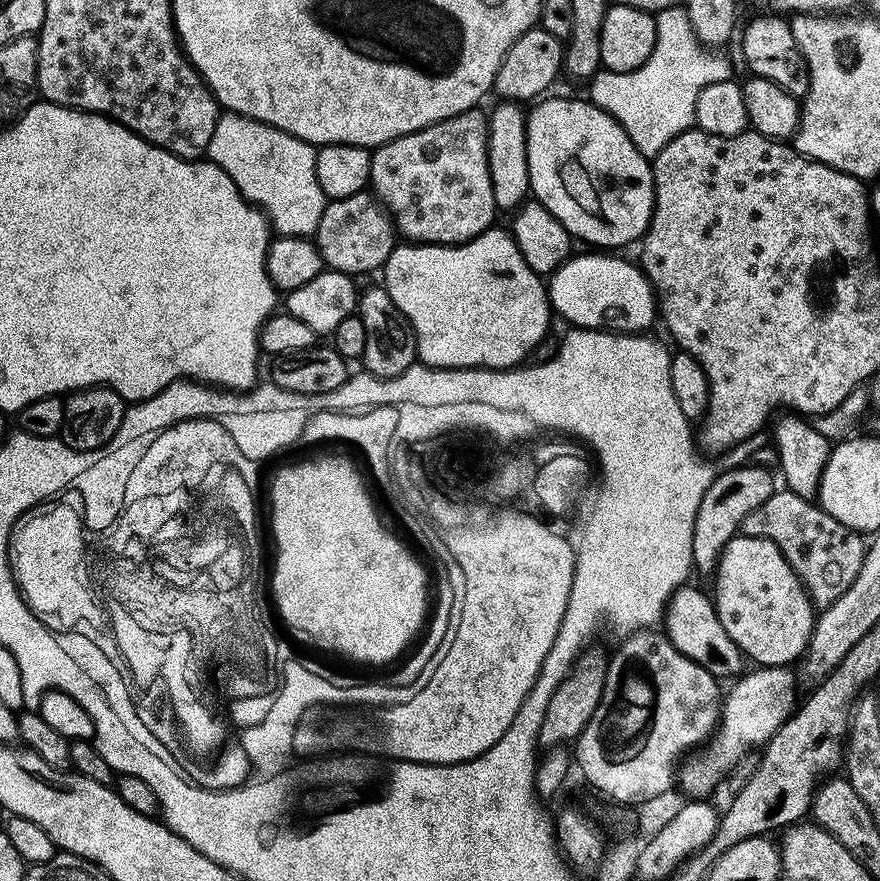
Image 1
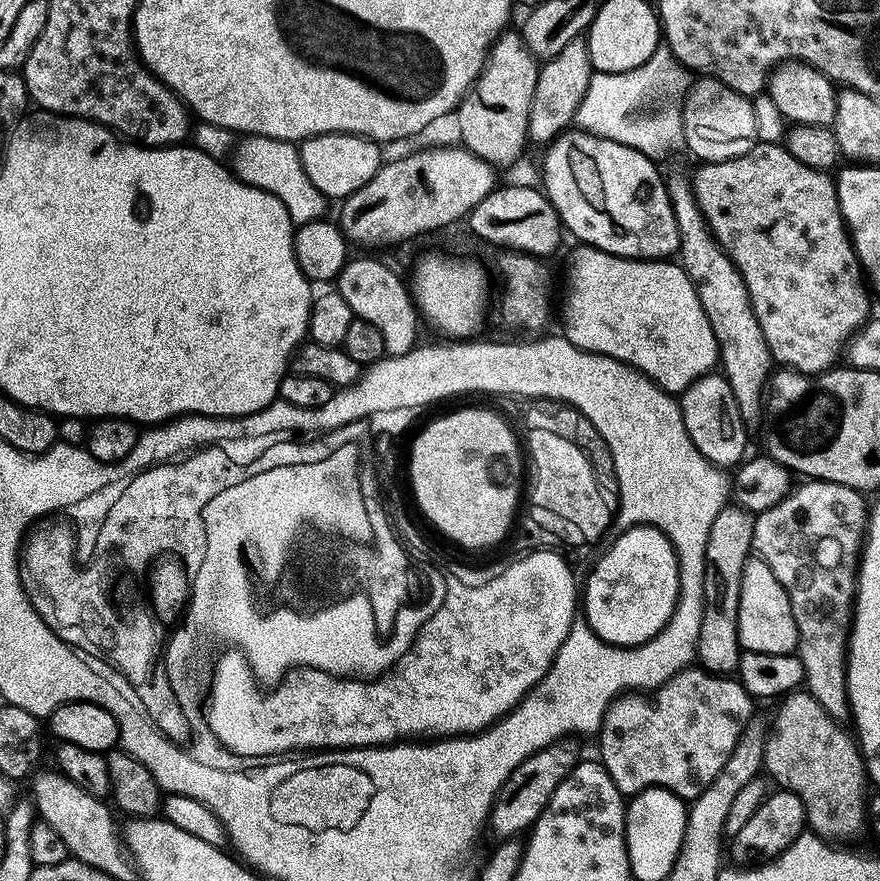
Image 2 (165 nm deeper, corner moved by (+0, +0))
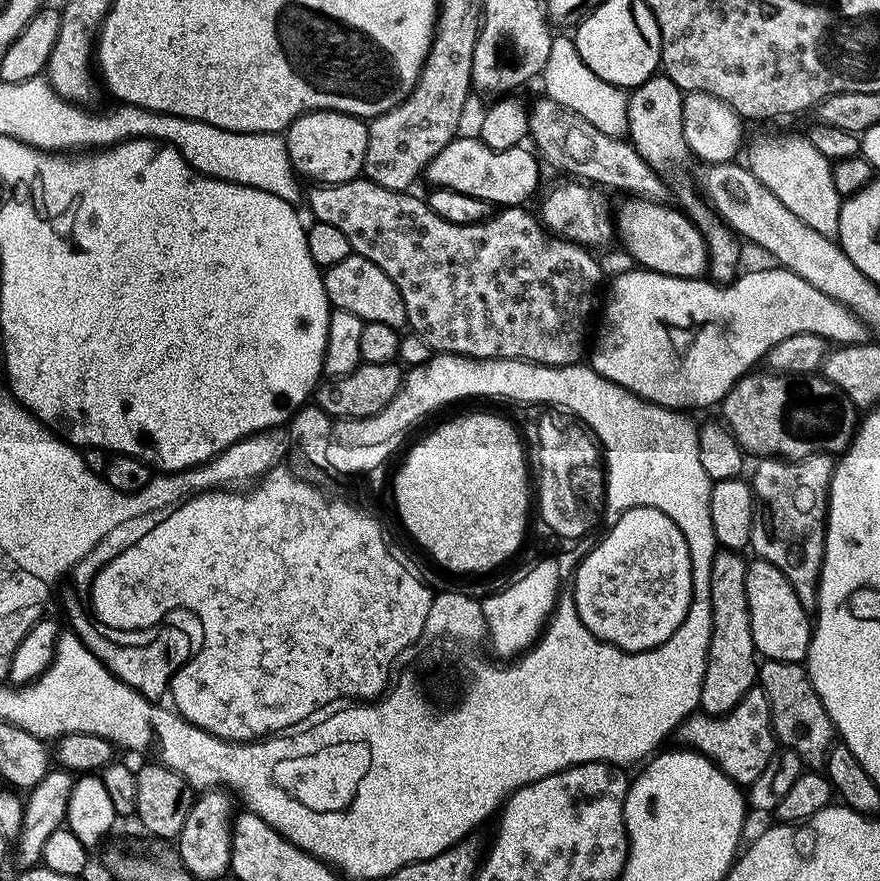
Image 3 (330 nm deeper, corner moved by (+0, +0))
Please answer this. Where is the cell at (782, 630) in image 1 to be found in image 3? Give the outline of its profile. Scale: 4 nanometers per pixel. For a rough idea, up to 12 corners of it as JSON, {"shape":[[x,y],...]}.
{"shape":[[753,559],[746,598],[757,653],[807,661],[814,624],[778,566]]}

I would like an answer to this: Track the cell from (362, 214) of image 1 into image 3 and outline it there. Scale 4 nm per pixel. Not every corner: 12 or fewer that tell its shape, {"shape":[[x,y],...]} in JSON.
{"shape":[[460,134],[428,164],[429,185],[524,206],[540,184],[531,147]]}

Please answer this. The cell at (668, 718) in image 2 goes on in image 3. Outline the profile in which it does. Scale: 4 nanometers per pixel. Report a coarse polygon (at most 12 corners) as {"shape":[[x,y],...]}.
{"shape":[[751,688],[725,716],[702,711],[679,743],[752,784],[778,751],[768,695]]}

